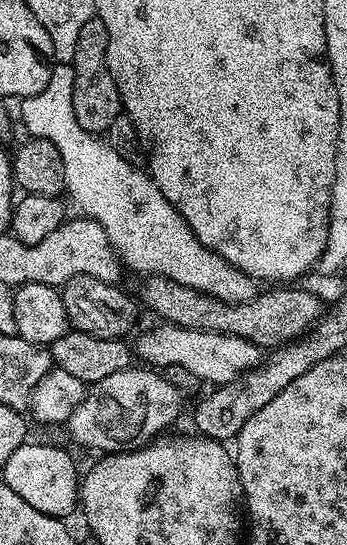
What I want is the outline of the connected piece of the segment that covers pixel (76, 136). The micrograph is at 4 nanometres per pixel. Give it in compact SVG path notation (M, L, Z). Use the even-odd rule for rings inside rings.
M69 62L53 64L46 87L38 95L19 102L18 121L28 128L29 138L41 137L54 143L62 157L67 196L72 196L83 216L97 221L106 231L121 262L139 275L165 277L231 305L256 296L257 282L204 246L143 168L118 155L107 140L78 127L78 119L74 119L73 83L73 67Z

